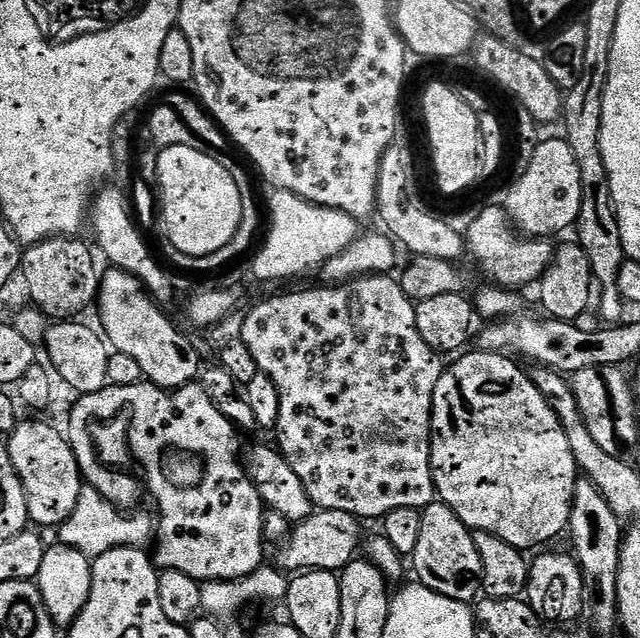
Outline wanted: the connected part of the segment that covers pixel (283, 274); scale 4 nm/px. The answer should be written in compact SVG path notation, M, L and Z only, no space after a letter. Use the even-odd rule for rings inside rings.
M278 189L270 192L269 217L267 213L267 225L269 221L269 234L253 261L253 273L261 281L289 281L292 277L301 277L304 273L320 270L327 259L339 255L339 251L347 248L352 241L359 236L358 222L346 215L343 211L328 209L322 205L311 203L299 195L295 195L286 189Z

